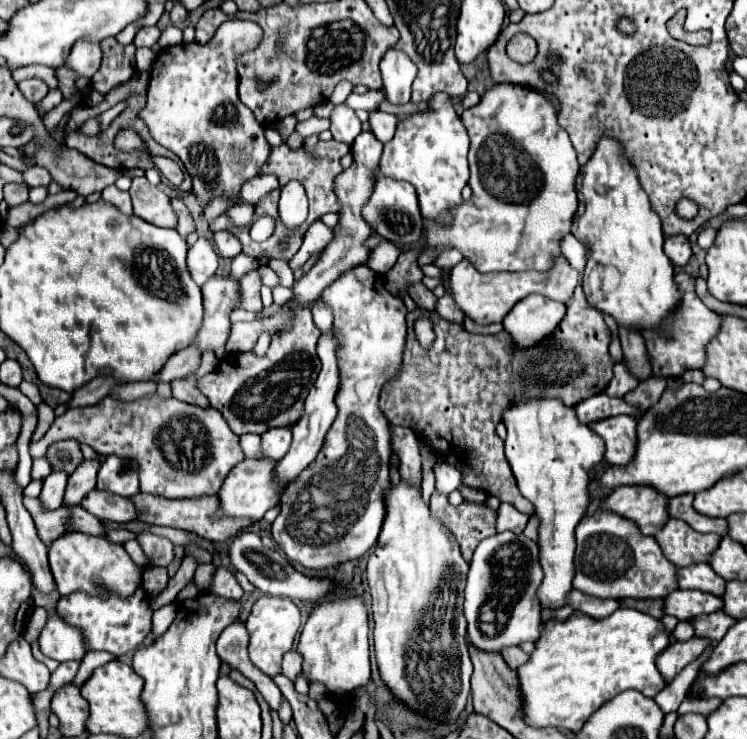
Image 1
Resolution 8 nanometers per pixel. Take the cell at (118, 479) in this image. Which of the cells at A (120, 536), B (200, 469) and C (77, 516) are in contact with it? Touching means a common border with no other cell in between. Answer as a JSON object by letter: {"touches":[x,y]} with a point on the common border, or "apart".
{"A":"apart","B":{"touches":[131,460]},"C":"apart"}

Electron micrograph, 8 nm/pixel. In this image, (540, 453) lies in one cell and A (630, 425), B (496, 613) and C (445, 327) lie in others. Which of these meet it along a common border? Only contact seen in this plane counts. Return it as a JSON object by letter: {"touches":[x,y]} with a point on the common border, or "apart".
{"A":{"touches":[602,439]},"B":{"touches":[542,573]},"C":{"touches":[516,480]}}

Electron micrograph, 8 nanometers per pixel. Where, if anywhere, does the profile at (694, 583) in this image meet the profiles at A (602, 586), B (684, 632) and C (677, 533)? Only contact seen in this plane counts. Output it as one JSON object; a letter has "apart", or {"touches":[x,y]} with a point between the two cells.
{"A":{"touches":[677,579]},"B":"apart","C":{"touches":[692,564]}}

